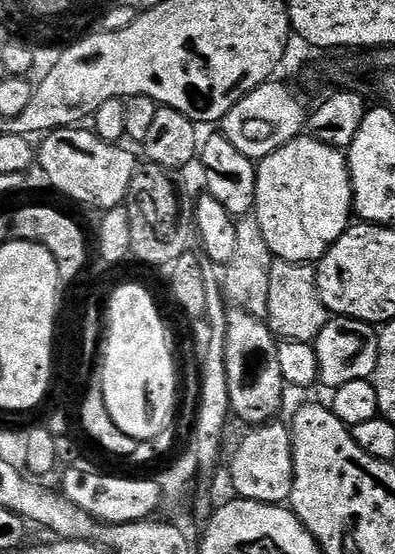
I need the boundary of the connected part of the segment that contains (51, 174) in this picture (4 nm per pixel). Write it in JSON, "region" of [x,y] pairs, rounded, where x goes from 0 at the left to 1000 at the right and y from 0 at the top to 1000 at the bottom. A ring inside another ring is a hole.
{"region":[[[190,226],[124,238],[94,260],[91,294],[99,303],[106,300],[119,327],[152,350],[218,374],[251,374],[251,383],[266,384],[316,368],[319,350],[334,334],[334,319],[349,309],[354,289],[334,274],[316,273],[316,264],[266,258],[235,235],[218,231],[215,236],[213,231]]]}

